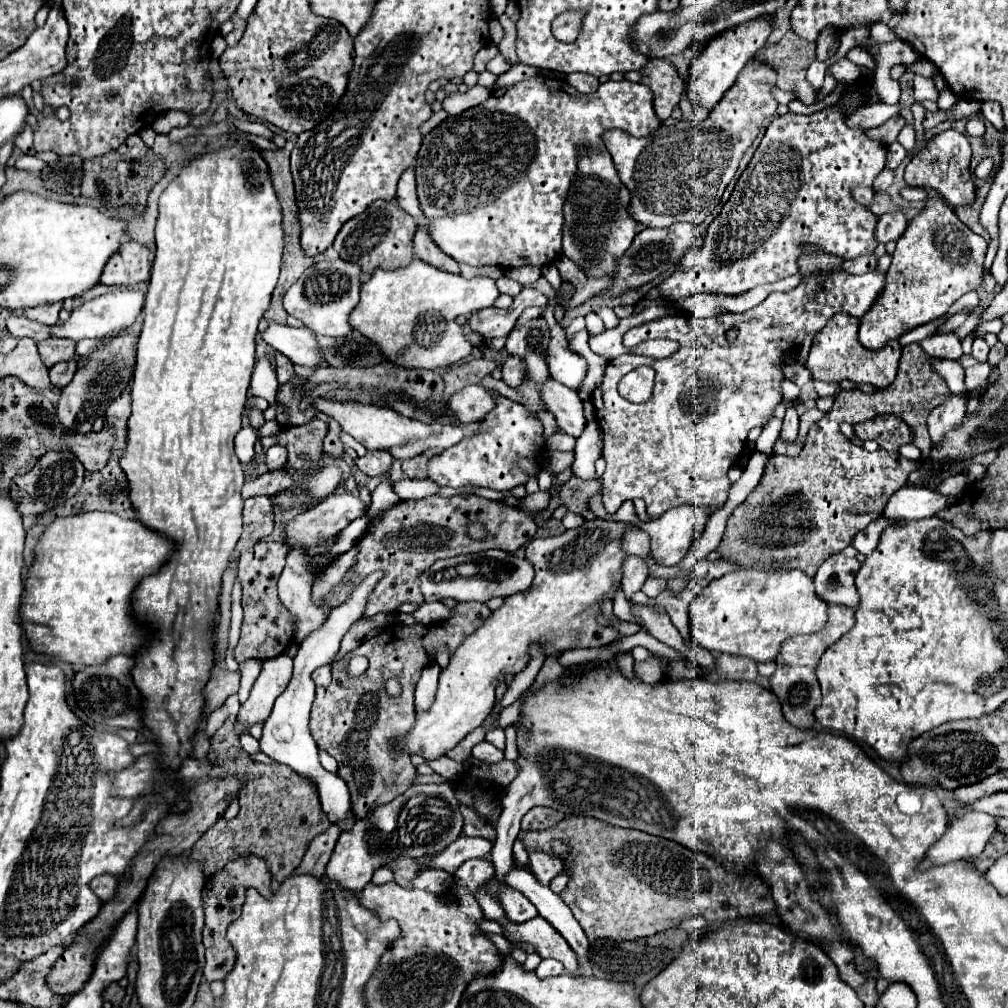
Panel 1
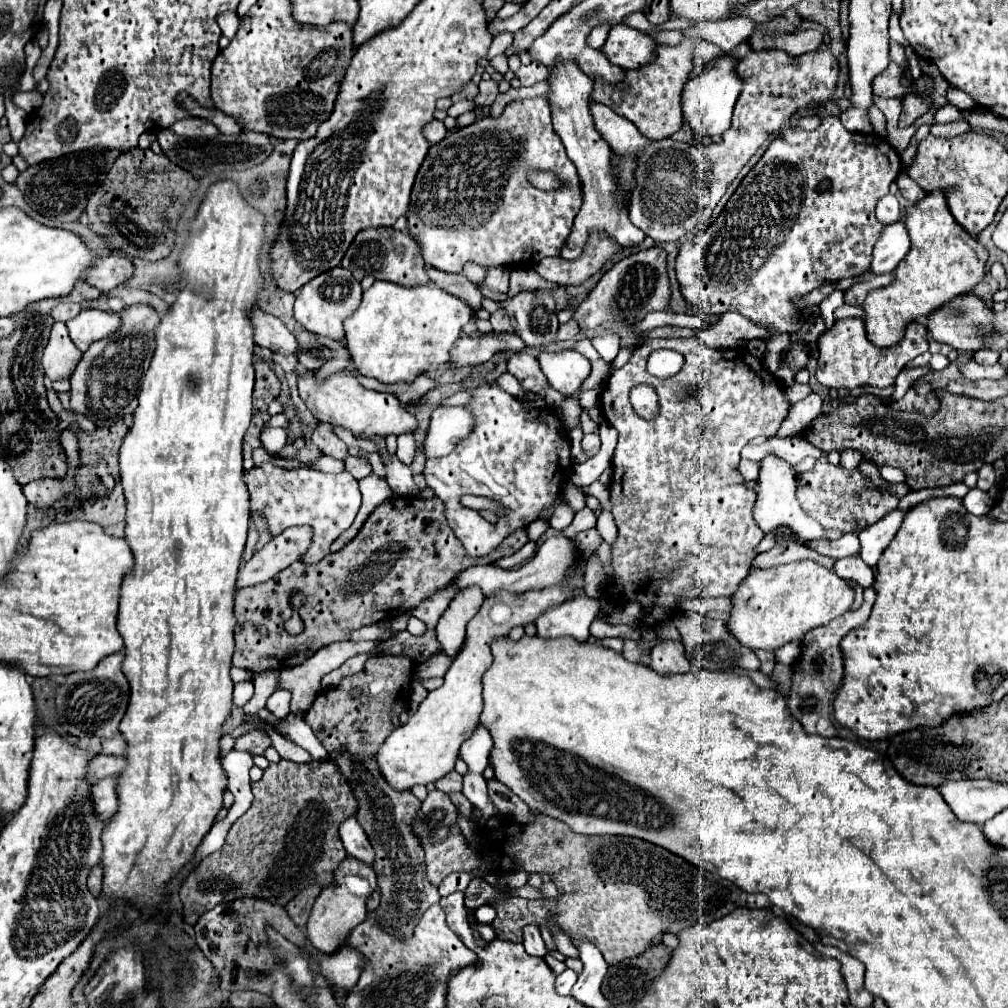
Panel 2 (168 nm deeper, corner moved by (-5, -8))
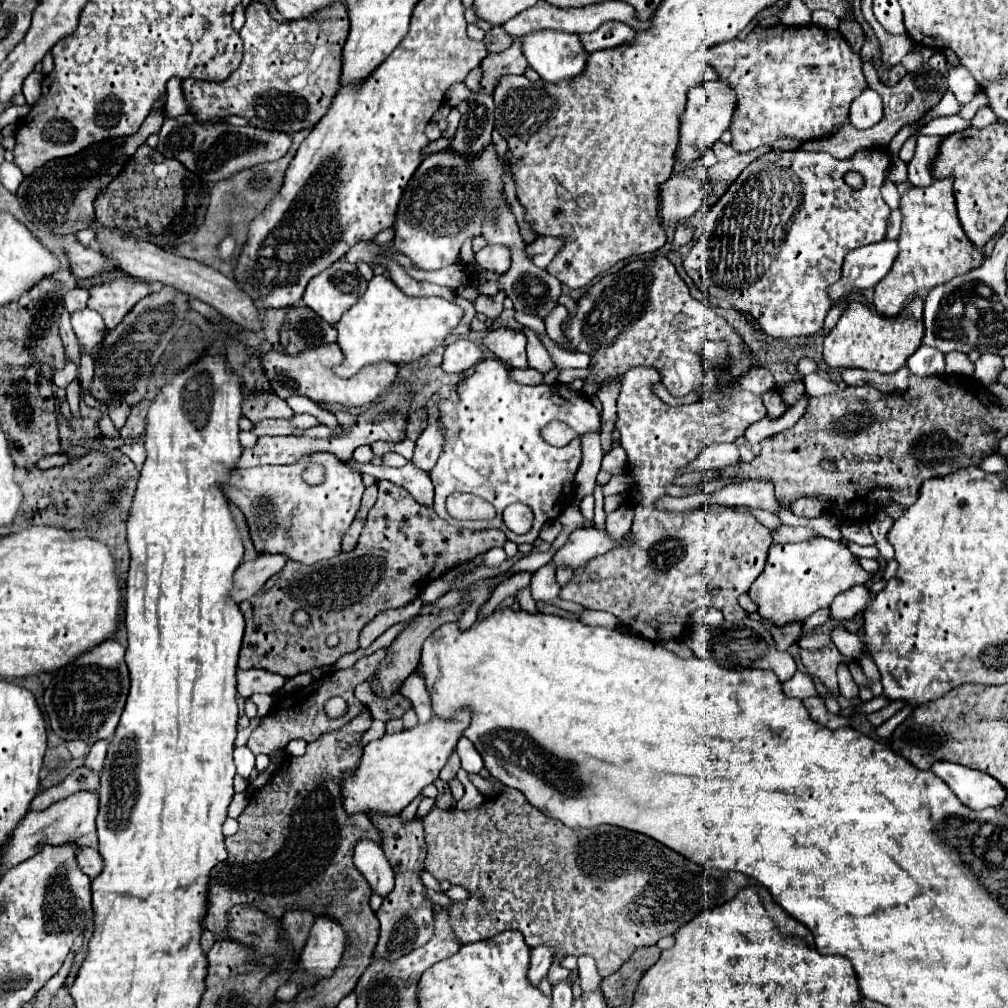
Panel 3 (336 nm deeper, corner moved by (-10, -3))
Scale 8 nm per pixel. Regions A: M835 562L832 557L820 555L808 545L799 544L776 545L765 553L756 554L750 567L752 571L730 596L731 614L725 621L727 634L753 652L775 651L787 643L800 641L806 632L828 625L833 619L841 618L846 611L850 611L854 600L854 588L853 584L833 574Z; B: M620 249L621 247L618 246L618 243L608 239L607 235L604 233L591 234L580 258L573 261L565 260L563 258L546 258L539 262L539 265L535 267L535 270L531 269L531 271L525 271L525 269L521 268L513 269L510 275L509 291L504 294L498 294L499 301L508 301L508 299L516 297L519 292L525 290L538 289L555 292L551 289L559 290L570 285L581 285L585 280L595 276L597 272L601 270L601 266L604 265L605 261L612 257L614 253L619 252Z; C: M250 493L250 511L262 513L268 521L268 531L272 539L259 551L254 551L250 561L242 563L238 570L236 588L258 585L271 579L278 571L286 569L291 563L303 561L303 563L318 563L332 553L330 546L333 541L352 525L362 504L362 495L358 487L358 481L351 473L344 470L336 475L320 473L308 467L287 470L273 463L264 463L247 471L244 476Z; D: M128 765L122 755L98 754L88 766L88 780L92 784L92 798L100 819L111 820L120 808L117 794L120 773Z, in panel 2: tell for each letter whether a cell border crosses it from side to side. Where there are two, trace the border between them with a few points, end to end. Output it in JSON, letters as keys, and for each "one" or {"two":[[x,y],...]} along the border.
{"A":{"two":[[831,569],[813,560],[806,559],[766,568],[754,568],[752,570]]},"B":{"two":[[535,270],[544,278],[555,282],[561,288]]},"C":{"two":[[272,536],[279,534],[289,526],[309,525],[312,529],[312,540],[300,560]]},"D":{"two":[[119,774],[105,775],[92,784]]}}

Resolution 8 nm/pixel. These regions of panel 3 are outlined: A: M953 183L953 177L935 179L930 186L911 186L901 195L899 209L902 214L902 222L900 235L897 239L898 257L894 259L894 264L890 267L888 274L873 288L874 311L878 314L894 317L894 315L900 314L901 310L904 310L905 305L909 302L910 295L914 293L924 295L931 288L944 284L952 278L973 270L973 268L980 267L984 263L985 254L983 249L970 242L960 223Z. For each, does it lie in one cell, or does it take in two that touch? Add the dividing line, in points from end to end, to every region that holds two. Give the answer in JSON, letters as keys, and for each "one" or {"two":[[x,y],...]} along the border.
{"A":"one"}

